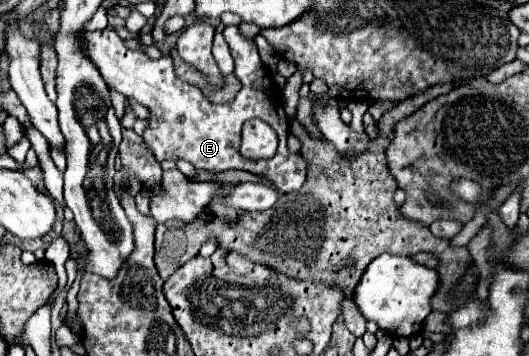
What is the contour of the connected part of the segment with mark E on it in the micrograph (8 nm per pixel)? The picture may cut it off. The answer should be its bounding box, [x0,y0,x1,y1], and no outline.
[79,27,305,193]

